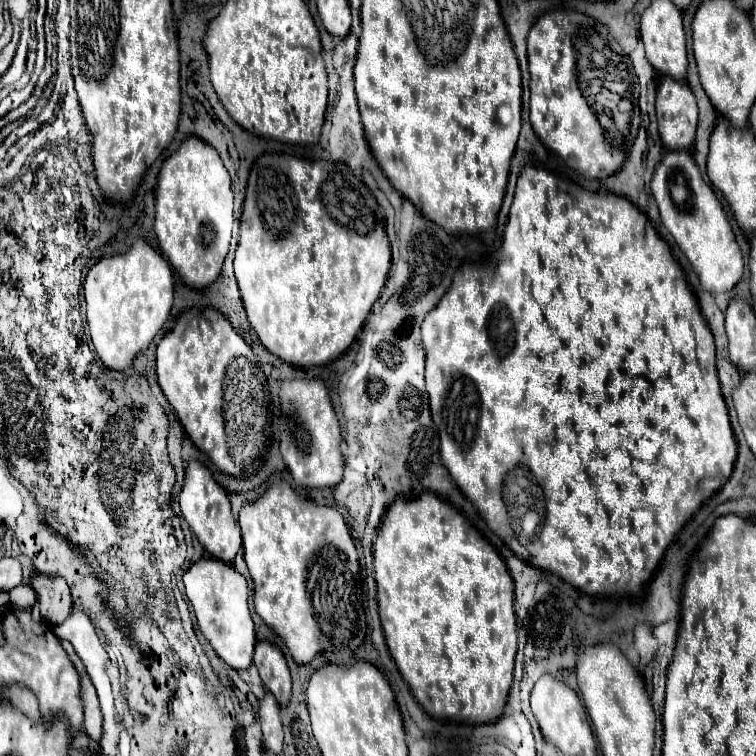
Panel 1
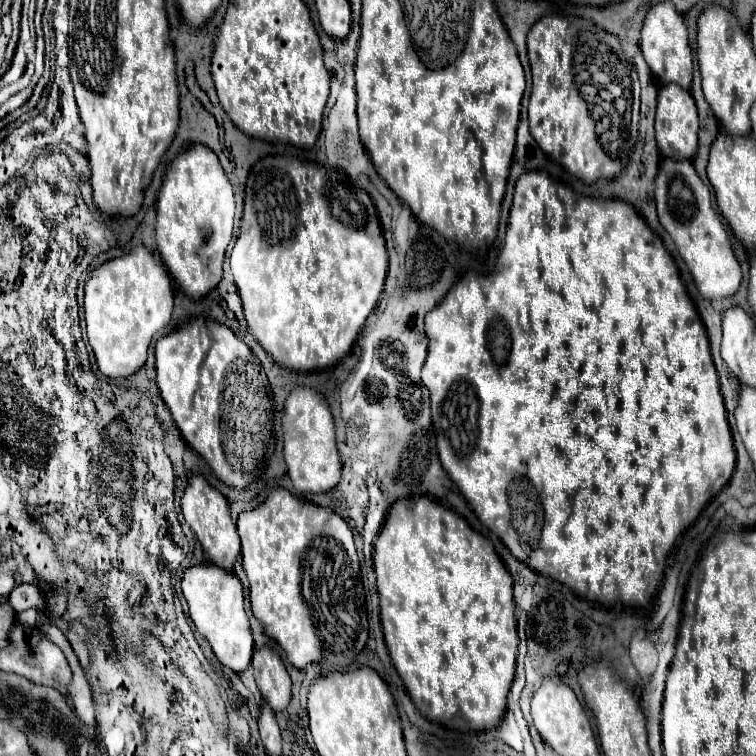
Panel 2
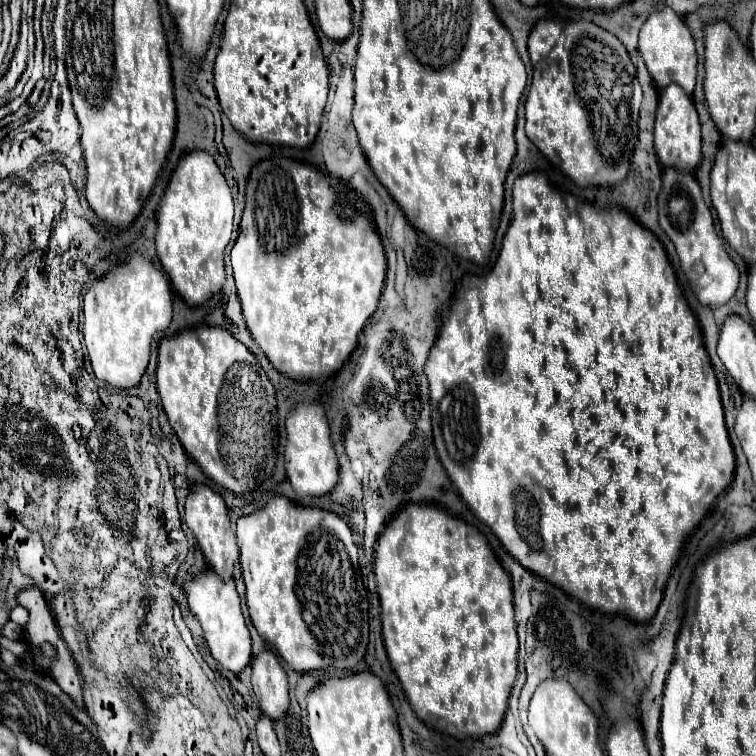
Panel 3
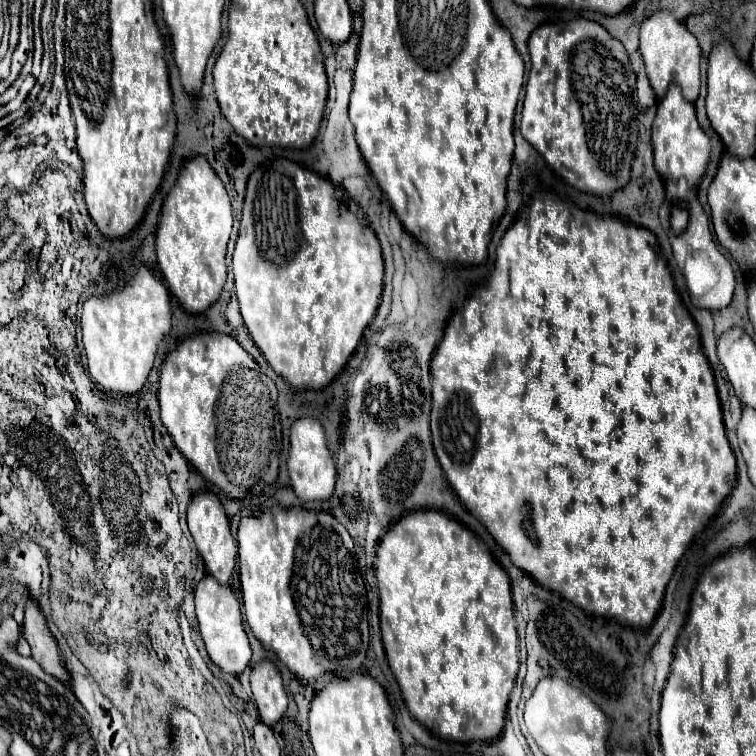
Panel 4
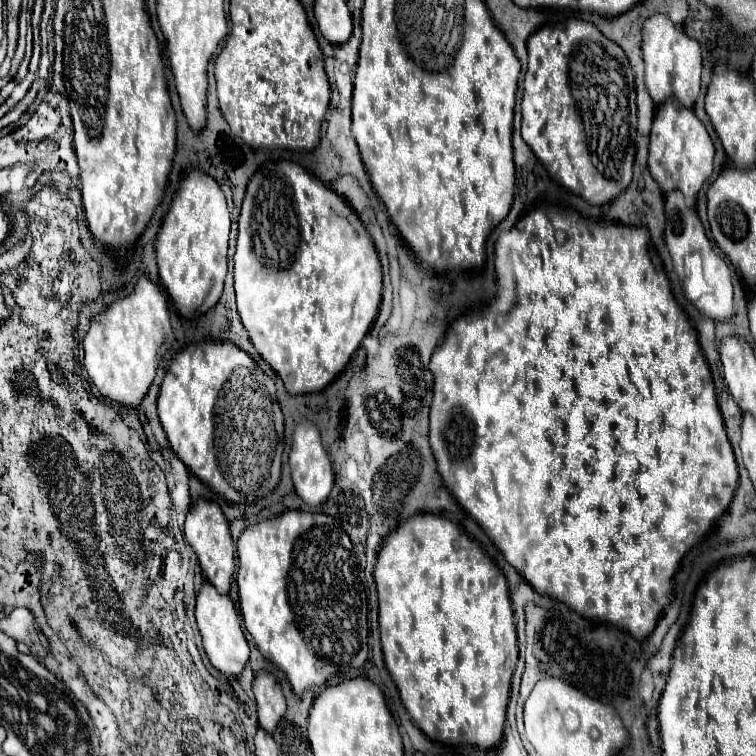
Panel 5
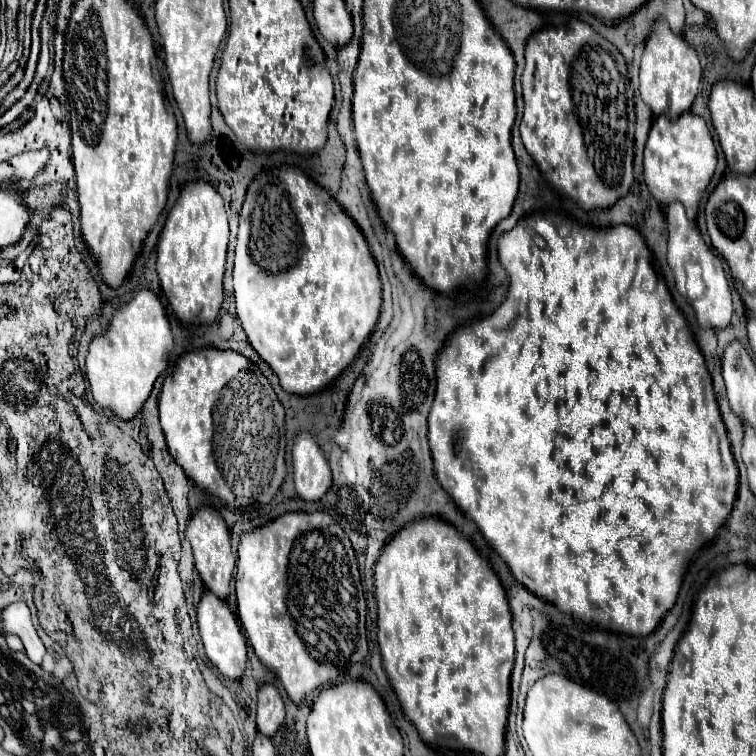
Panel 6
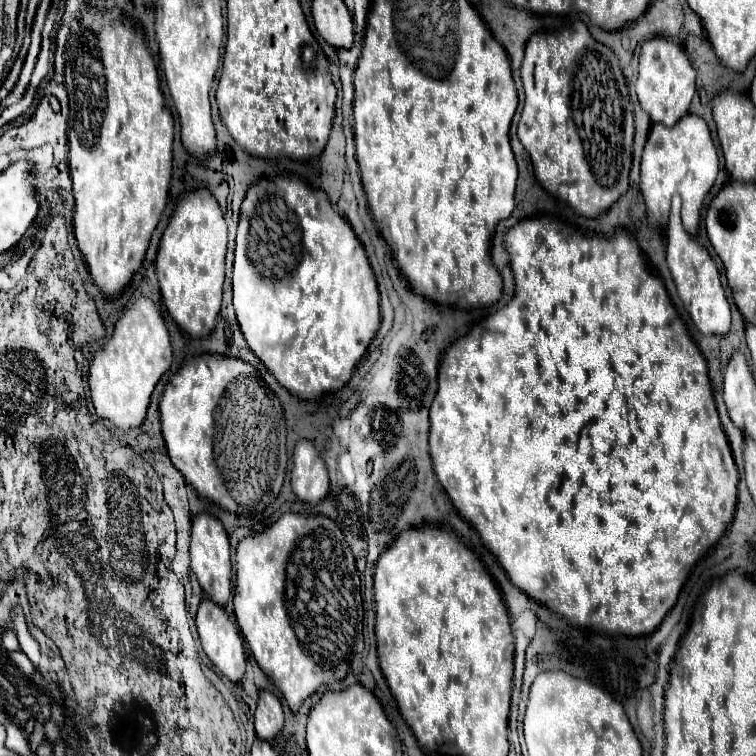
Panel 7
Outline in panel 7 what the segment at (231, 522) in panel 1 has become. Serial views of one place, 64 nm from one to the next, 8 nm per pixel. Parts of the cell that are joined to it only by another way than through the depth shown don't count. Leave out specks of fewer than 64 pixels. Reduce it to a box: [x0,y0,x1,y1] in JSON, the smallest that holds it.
[190,514,232,606]

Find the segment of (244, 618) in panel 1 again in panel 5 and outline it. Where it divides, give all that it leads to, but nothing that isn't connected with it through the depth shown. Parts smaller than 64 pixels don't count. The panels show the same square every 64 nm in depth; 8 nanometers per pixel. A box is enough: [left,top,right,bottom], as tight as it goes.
[196,584,250,676]

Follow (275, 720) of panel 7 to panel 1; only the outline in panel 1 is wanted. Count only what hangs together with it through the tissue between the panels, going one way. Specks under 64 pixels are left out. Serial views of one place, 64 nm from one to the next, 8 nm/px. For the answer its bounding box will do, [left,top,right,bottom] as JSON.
[254,642,292,708]

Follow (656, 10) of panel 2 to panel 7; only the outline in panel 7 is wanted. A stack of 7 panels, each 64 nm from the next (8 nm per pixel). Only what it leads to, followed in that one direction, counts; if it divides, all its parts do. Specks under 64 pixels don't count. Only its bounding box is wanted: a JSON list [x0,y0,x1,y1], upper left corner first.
[636,38,696,126]

